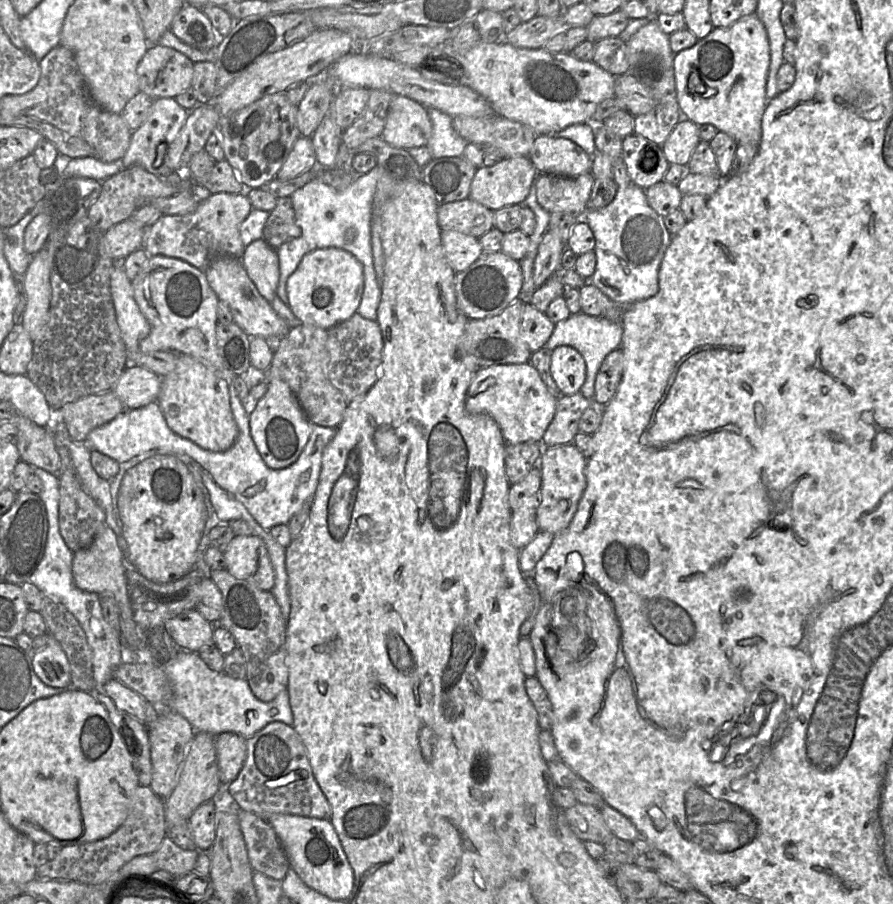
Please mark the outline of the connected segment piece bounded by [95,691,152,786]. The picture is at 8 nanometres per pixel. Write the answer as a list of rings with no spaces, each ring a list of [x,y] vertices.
[[[97,691],[96,700],[108,712],[112,724],[123,737],[129,753],[133,758],[133,765],[141,786],[149,786],[152,775],[150,744],[147,727],[137,719],[120,711],[113,701]]]

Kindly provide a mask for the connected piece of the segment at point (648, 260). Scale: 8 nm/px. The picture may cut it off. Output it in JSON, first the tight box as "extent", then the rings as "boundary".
{"extent":[582,184,673,305],"boundary":[[[631,184],[618,187],[614,200],[600,209],[588,209],[582,217],[595,237],[594,253],[596,269],[588,282],[591,282],[617,305],[630,305],[653,297],[659,290],[658,273],[664,254],[673,235],[667,230],[663,217],[648,203],[646,191]]]}

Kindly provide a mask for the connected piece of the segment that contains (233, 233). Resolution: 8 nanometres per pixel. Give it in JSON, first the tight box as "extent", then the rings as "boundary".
{"extent":[143,192,253,270],"boundary":[[[220,192],[199,199],[195,211],[184,215],[162,215],[153,225],[146,227],[143,249],[150,255],[163,255],[182,259],[204,270],[208,263],[219,256],[241,259],[245,245],[239,227],[250,214],[253,206],[245,193]]]}

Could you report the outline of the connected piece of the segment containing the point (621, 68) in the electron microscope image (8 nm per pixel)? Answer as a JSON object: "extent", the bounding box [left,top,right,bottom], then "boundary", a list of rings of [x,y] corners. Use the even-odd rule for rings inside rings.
{"extent":[592,37,630,77],"boundary":[[[619,37],[604,38],[595,42],[592,61],[615,77],[630,72],[626,43]]]}

